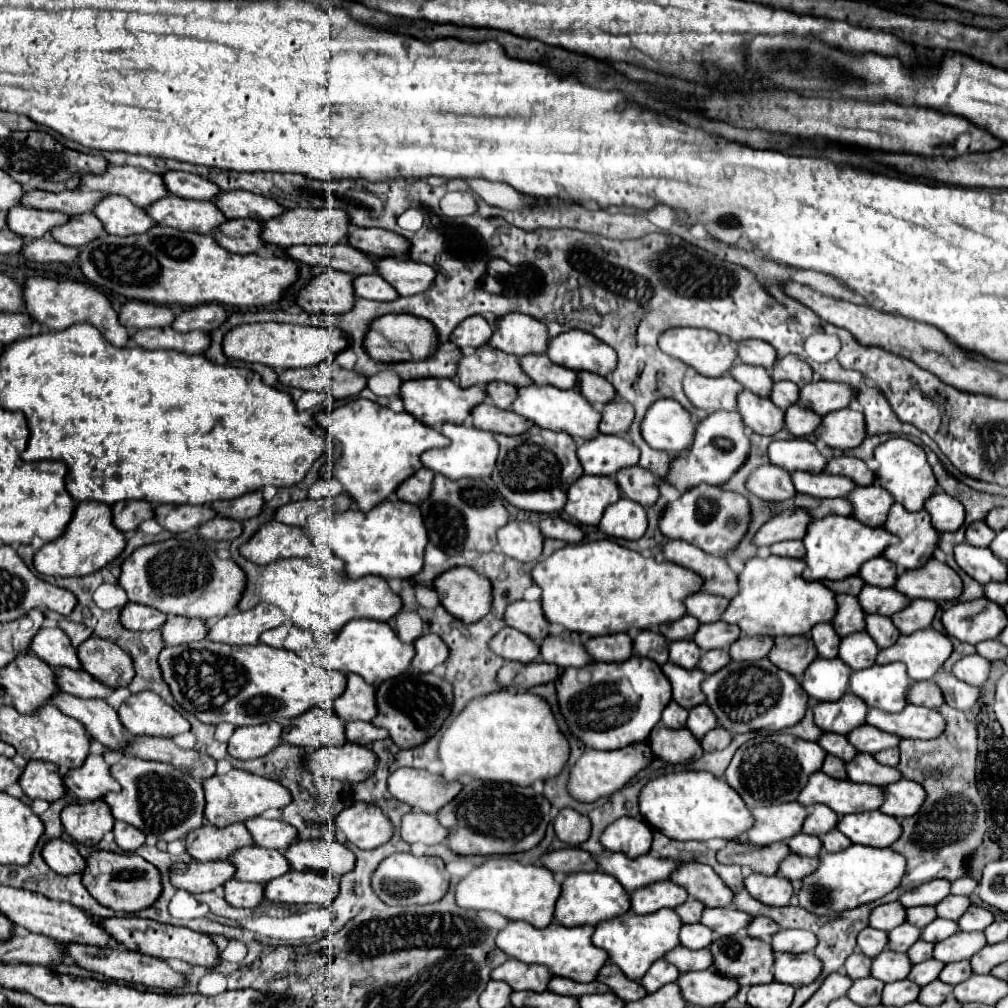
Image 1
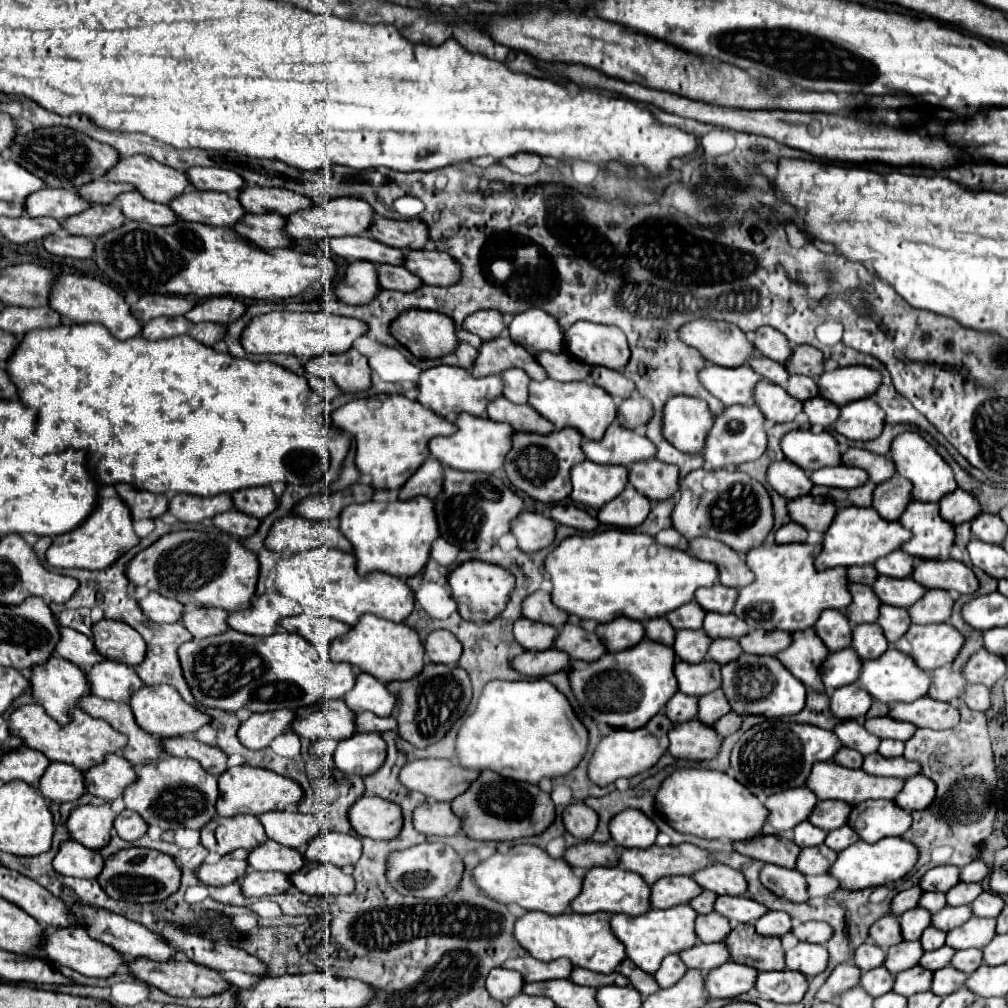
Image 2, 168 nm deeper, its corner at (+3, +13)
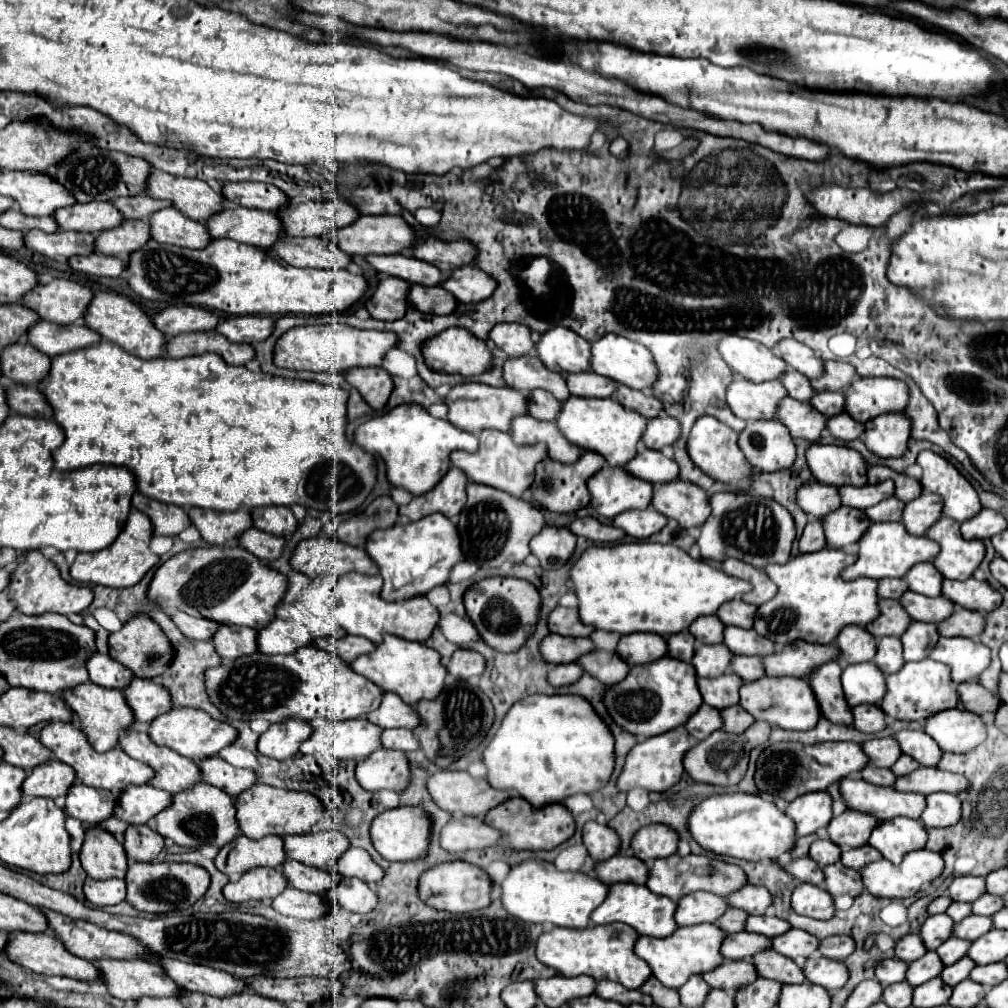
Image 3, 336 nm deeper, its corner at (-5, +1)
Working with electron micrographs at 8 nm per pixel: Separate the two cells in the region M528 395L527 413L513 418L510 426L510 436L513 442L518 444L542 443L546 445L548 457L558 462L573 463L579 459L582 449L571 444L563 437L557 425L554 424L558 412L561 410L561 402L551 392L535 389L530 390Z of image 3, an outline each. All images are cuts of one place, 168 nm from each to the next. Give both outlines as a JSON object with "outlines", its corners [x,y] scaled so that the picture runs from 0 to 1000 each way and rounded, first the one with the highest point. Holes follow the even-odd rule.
{"outlines":[[[[531,386],[526,387],[524,392],[523,410],[533,417],[551,418],[557,407],[557,399],[547,389]]],[[[524,410],[509,415],[506,433],[514,440],[538,439],[542,441],[544,453],[554,458],[568,459],[574,455],[577,445],[559,434],[550,418],[537,418]]]]}

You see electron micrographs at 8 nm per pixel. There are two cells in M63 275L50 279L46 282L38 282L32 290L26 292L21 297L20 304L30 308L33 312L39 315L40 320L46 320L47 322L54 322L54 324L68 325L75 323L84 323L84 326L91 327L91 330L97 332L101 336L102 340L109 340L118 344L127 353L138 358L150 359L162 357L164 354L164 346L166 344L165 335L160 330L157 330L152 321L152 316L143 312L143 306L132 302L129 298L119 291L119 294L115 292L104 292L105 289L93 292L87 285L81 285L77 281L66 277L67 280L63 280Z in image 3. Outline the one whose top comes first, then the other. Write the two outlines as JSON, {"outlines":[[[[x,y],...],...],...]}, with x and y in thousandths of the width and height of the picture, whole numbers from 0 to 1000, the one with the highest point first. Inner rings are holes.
{"outlines":[[[[62,275],[38,280],[21,295],[20,302],[37,311],[40,317],[59,322],[81,320],[93,290],[86,283]]],[[[104,287],[93,290],[91,299],[83,310],[83,316],[81,316],[83,323],[90,324],[90,327],[96,329],[101,337],[117,341],[131,353],[142,356],[161,354],[165,341],[164,332],[156,327],[150,312],[146,313],[140,308],[142,304],[128,298],[120,289],[117,290],[118,292],[103,289]]]]}

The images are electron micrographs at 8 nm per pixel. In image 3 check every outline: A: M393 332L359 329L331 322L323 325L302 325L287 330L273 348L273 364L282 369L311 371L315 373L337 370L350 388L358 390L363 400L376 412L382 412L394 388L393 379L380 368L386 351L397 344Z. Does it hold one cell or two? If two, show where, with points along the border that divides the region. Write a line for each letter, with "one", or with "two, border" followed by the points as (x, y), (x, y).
A: two, border (379, 366), (354, 366), (341, 374)

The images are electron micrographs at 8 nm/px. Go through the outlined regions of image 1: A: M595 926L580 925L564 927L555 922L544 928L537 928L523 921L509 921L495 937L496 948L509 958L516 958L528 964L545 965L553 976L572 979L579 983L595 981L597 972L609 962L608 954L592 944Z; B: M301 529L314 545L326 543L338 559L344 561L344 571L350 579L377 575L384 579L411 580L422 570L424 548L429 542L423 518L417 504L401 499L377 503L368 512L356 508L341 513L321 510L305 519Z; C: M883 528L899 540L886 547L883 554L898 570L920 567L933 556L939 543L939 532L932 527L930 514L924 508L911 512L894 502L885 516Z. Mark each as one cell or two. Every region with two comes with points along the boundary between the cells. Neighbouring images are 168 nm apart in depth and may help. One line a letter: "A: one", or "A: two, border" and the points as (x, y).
A: one
B: one
C: one

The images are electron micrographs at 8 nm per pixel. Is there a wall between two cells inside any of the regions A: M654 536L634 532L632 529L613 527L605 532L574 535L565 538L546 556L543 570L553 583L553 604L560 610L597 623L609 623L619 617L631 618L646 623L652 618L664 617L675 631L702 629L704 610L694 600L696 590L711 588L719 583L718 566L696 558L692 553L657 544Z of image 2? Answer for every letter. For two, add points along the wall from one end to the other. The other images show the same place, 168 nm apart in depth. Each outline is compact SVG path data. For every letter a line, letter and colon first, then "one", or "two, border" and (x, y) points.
A: two, border (693, 600), (679, 605), (663, 616)

